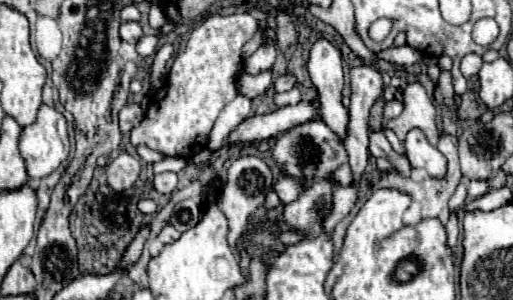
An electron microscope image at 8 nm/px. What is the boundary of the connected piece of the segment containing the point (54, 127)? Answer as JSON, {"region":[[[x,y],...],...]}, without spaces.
{"region":[[[42,105],[36,121],[20,135],[20,153],[30,177],[50,175],[68,157],[68,147],[66,119],[50,105]]]}

